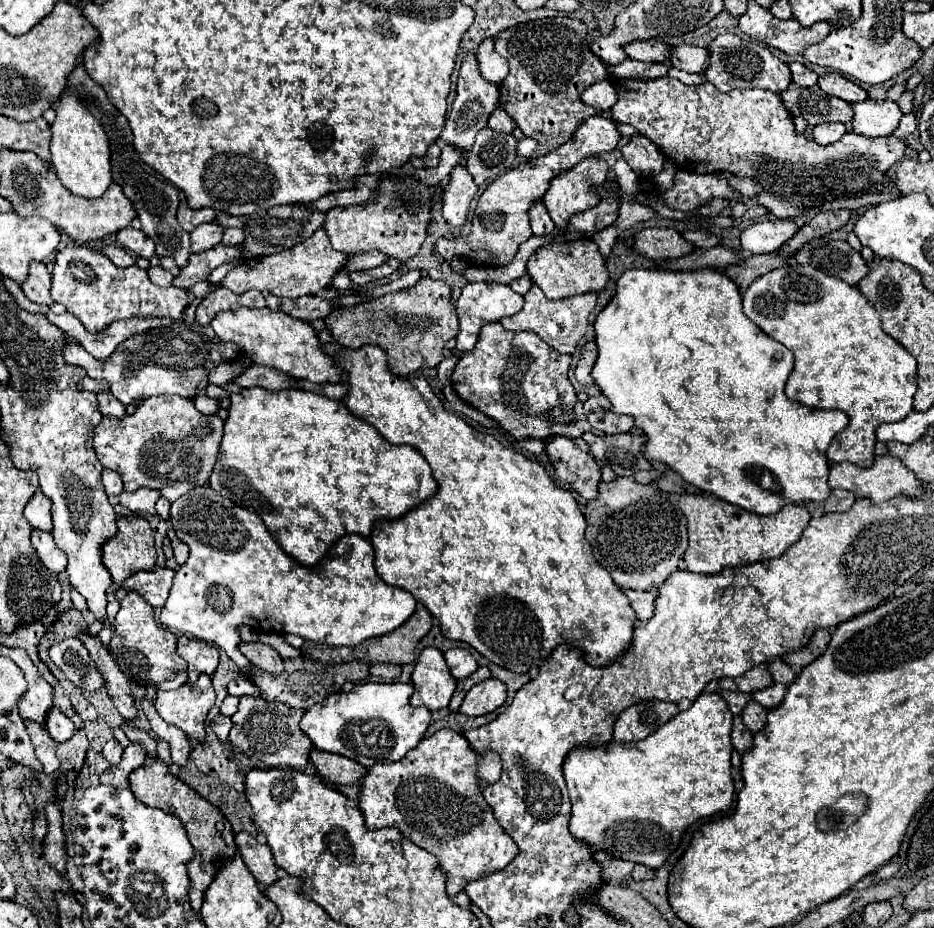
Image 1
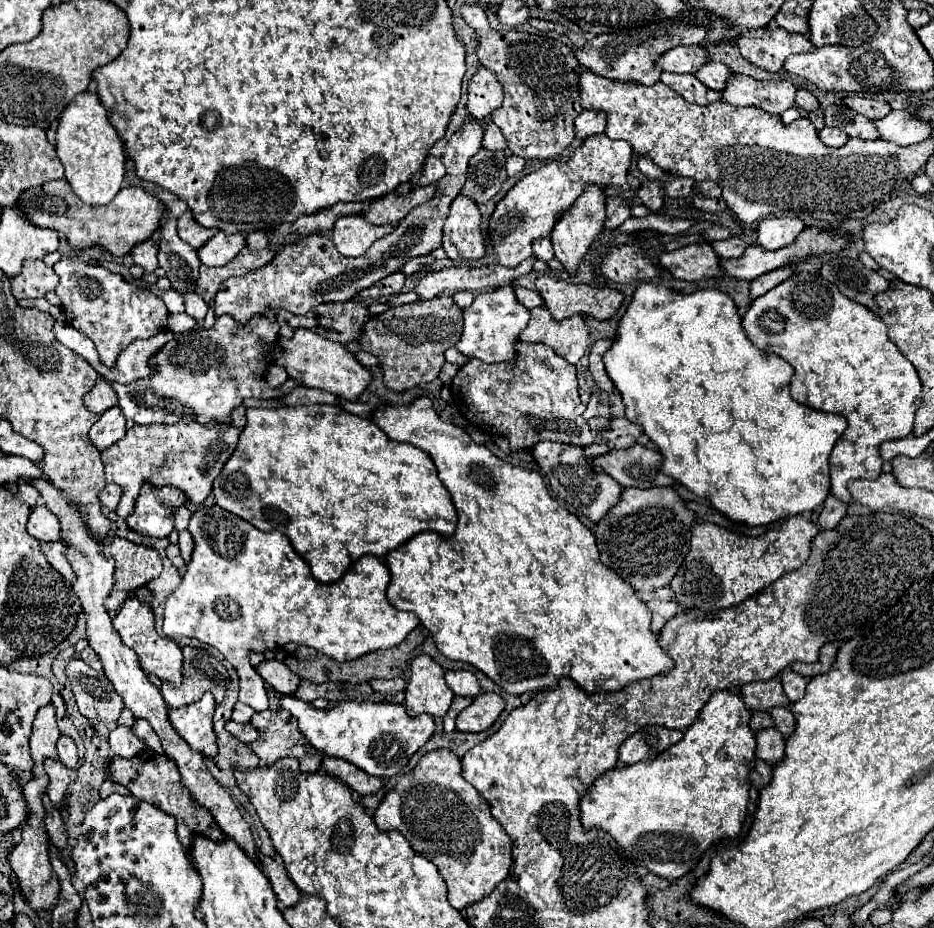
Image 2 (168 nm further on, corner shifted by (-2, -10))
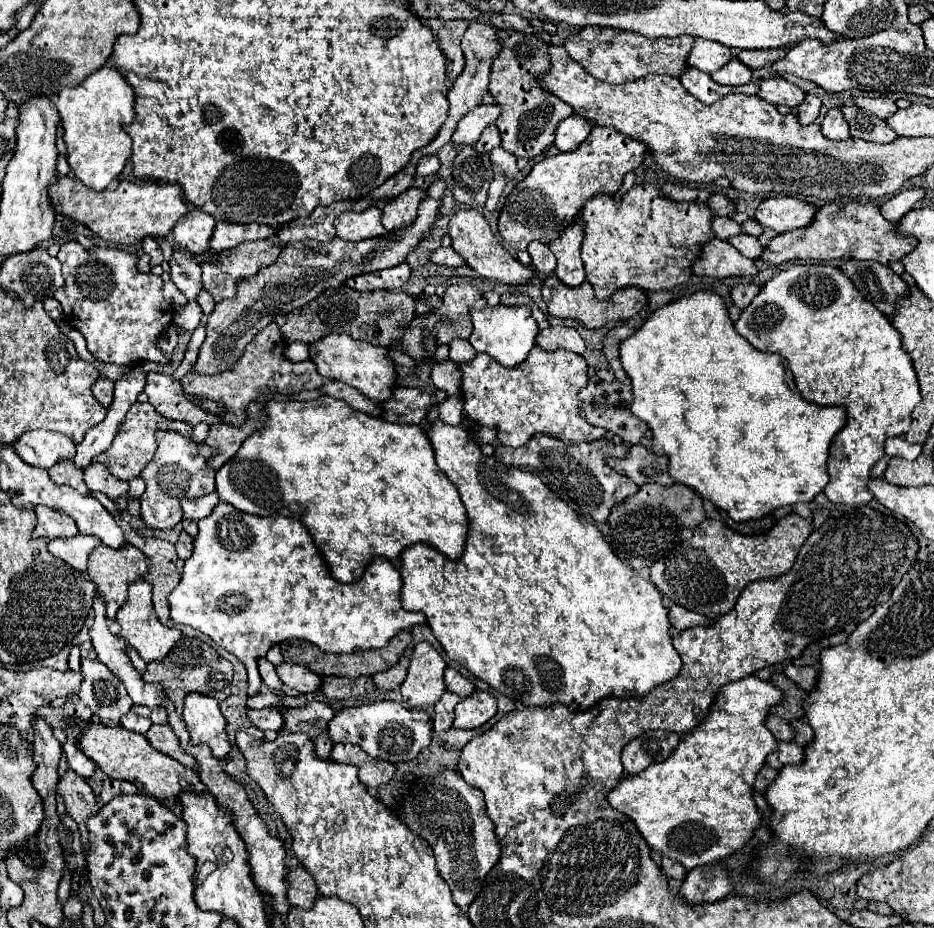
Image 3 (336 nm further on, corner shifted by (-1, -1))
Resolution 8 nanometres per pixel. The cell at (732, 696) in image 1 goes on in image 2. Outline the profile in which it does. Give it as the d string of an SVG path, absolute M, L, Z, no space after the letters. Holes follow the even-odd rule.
M751 712L751 720L749 720L749 728L753 730L753 732L757 732L757 730L761 730L761 728L769 728L769 726L773 726L773 720L771 720L771 716L767 714L767 712Z

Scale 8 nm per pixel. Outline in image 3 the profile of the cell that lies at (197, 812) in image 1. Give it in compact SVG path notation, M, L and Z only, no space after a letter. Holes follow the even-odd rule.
M70 717L68 719L70 725L78 725L82 727L82 733L78 737L78 747L82 749L82 753L86 757L90 757L110 779L124 779L124 781L130 781L138 787L140 793L144 795L150 795L154 799L158 799L164 807L168 807L174 815L182 815L182 807L180 807L180 801L178 801L178 795L182 791L206 791L204 783L200 781L200 777L180 765L176 759L156 751L148 739L140 733L134 733L134 731L128 731L120 725L114 725L114 727L108 727L104 723L98 723L98 721L90 721L90 723L84 723L80 721L78 717Z

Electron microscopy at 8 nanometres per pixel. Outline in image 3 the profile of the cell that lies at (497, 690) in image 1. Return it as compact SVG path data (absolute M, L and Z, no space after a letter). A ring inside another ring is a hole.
M474 691L470 697L462 699L456 705L454 727L458 727L458 729L482 727L494 715L496 715L496 699L490 693Z

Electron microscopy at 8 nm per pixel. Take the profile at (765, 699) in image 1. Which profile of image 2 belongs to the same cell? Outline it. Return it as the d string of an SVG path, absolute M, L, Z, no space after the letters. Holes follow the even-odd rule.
M775 706L773 710L769 710L769 714L771 714L771 718L773 718L773 722L775 722L775 728L781 732L781 734L791 734L793 730L795 730L795 718L793 718L793 714L791 714L791 710L789 708L785 708L785 706Z

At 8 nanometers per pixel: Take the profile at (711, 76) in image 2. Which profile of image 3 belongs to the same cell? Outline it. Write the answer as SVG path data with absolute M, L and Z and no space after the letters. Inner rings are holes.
M732 57L732 61L728 61L722 69L718 69L716 73L712 73L712 79L720 85L744 85L750 83L752 71L742 65L736 57Z

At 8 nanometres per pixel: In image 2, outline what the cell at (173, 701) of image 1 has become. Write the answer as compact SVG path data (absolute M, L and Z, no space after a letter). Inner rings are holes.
M203 694L203 698L195 704L183 708L169 708L169 722L177 730L181 738L195 750L205 756L217 754L215 732L213 732L213 710L215 700L213 694Z

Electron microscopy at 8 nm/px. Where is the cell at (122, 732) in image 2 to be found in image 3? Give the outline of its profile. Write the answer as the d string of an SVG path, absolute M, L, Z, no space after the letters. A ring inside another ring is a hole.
M126 713L126 715L122 717L120 725L122 725L124 729L128 729L128 731L134 731L134 733L142 733L142 735L146 735L148 729L152 727L152 721L150 721L148 717L140 717L140 715L136 715L136 713Z

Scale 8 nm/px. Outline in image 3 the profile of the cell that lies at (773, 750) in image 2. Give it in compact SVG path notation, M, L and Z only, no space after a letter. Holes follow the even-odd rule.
M780 741L778 753L768 755L768 759L766 759L766 763L772 769L782 769L786 765L796 765L796 763L802 763L802 761L804 761L804 749L798 747L796 743L786 743L786 741Z

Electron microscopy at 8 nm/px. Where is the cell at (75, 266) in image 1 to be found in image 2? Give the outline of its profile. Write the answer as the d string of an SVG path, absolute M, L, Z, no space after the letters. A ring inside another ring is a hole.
M61 258L53 270L59 274L55 292L61 298L61 308L67 314L67 322L93 340L105 366L113 366L119 352L133 340L151 338L167 328L169 310L149 288L127 282L121 274L113 274L103 266L93 268L79 258Z

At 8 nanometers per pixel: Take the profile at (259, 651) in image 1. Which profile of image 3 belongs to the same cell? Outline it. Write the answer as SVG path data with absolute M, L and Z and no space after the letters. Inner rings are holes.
M282 663L276 667L276 673L284 685L288 685L290 689L296 689L300 693L314 693L322 685L322 677L312 673L310 669L304 669L302 665Z

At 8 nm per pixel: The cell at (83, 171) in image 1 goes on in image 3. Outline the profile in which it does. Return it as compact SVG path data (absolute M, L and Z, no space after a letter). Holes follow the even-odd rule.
M104 65L88 75L76 87L64 87L58 93L56 109L62 117L64 141L68 147L68 165L74 175L90 189L104 191L124 169L132 155L130 137L124 127L134 121L134 89L114 65Z

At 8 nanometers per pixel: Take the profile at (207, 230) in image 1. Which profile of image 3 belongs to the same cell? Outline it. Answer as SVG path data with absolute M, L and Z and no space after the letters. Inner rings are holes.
M218 221L212 241L210 241L210 249L212 251L226 251L226 249L234 249L244 241L258 241L258 239L270 239L276 235L274 227L268 225L260 225L260 223L248 223L248 225L238 225L238 223L226 223L226 221Z

